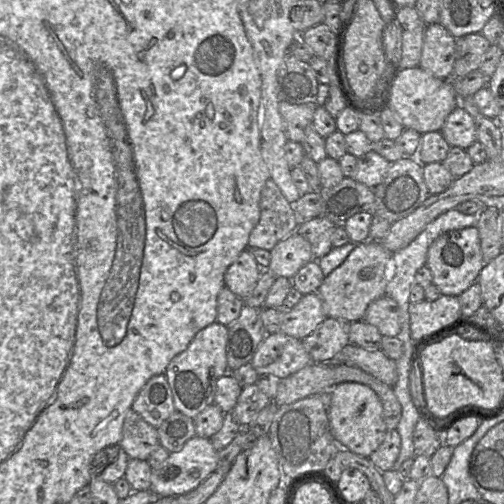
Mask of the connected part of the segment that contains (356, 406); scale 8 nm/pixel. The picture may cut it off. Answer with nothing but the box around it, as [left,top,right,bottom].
[328,382,388,457]

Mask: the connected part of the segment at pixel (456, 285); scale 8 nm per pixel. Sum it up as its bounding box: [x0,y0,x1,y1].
[426,227,484,296]

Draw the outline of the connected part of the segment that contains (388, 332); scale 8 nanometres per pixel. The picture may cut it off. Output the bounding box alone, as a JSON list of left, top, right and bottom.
[363,296,400,337]

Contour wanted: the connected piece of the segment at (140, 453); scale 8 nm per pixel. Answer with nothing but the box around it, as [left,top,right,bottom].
[120,408,159,460]

